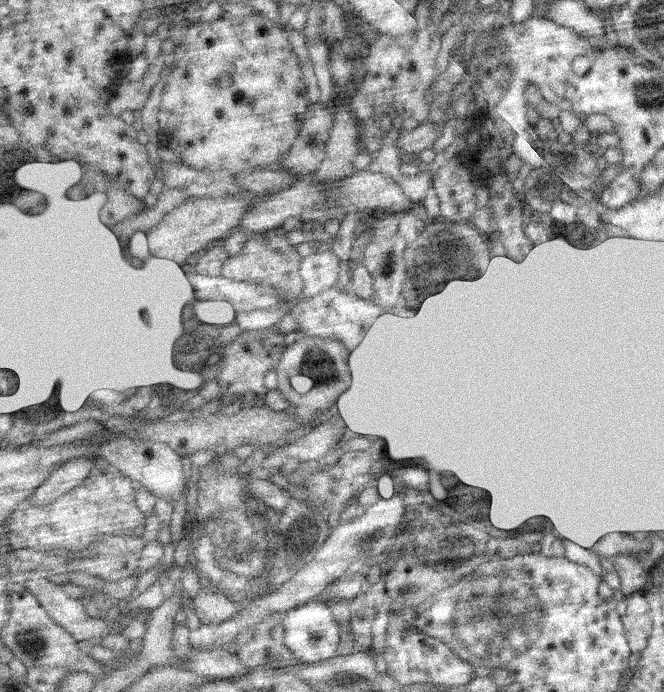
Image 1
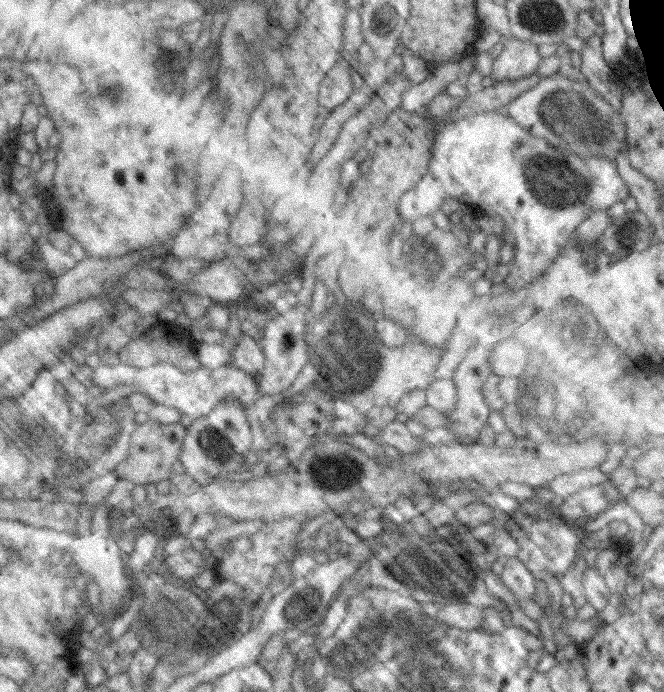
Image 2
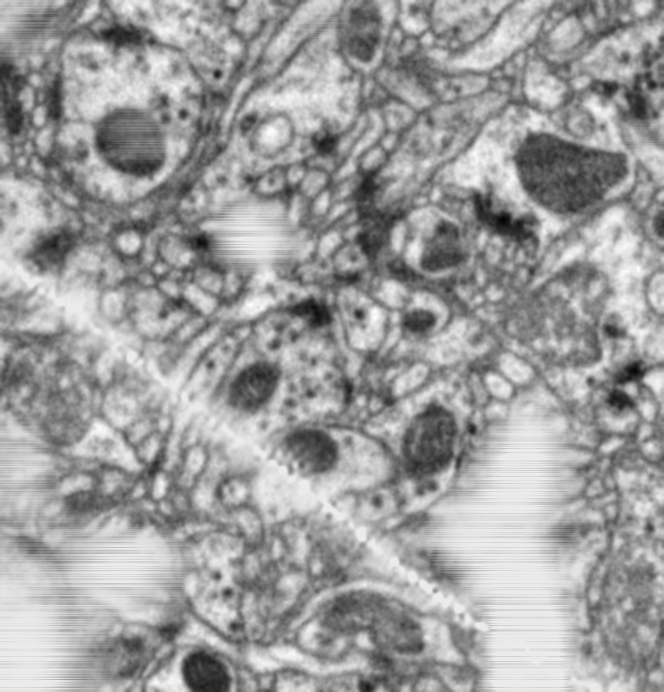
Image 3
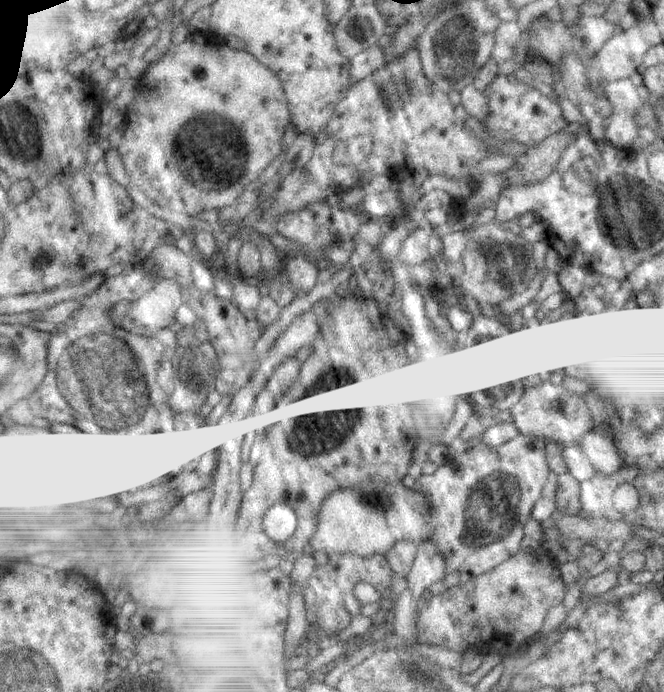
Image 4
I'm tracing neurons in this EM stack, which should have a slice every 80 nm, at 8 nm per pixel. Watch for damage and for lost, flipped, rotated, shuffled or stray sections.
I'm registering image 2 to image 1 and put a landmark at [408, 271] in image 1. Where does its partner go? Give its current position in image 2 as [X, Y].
[303, 357]

